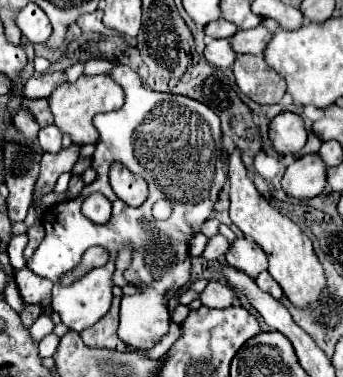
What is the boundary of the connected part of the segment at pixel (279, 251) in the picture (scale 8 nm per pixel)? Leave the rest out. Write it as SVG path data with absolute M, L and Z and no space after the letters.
M231 151L231 155L225 157L225 163L227 163L229 183L231 183L231 189L229 189L231 221L245 233L245 237L253 239L267 253L269 273L283 287L283 293L289 297L289 301L299 309L309 307L311 301L317 301L321 291L325 289L323 267L313 251L311 239L289 217L273 209L269 201L257 191L253 179L247 175L247 169L241 161L241 151Z

